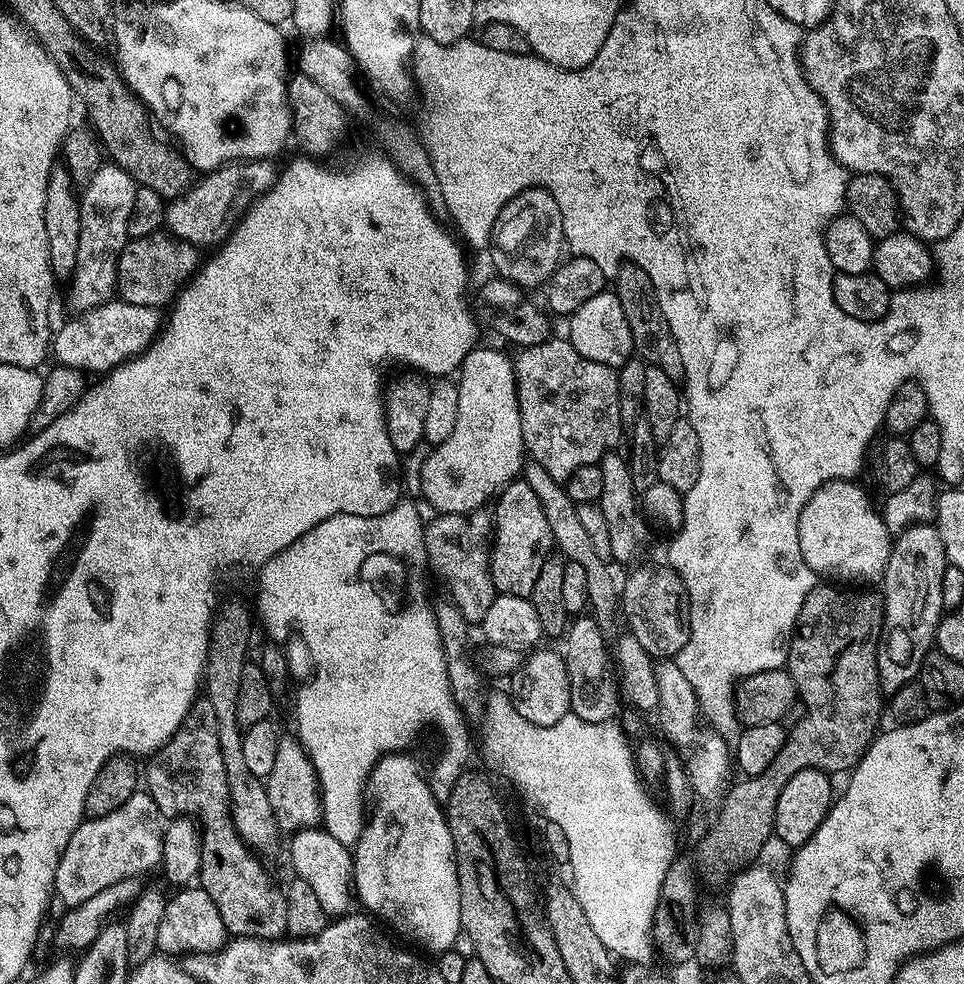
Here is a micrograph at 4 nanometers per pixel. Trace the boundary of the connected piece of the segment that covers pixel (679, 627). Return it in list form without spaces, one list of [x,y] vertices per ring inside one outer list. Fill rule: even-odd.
[[[667,563],[644,564],[628,572],[622,616],[627,631],[653,658],[674,658],[690,638],[690,598],[682,578]]]

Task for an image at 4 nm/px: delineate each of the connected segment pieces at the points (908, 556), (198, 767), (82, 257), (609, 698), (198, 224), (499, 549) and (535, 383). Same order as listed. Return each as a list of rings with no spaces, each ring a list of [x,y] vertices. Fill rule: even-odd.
[[[931,523],[912,524],[893,539],[882,581],[884,635],[876,659],[885,693],[894,693],[903,684],[917,679],[926,654],[933,651],[940,617],[946,612],[942,602],[942,578],[948,565],[939,530]]]
[[[201,699],[193,705],[184,724],[177,730],[168,743],[160,749],[155,758],[149,759],[148,785],[146,791],[154,798],[154,802],[160,808],[160,815],[164,818],[195,818],[198,821],[200,833],[200,874],[199,887],[214,898],[214,906],[218,906],[218,914],[222,914],[222,922],[226,922],[226,930],[233,937],[249,936],[255,940],[279,940],[288,931],[286,926],[286,902],[280,904],[284,892],[276,896],[277,890],[273,884],[273,877],[268,872],[260,876],[264,869],[261,861],[249,851],[242,842],[242,838],[236,833],[236,827],[232,821],[232,808],[228,805],[228,787],[223,780],[226,774],[222,766],[222,750],[218,746],[218,726],[214,722],[214,706],[210,706],[208,699]]]
[[[104,162],[88,185],[82,188],[80,221],[82,230],[78,234],[78,266],[70,281],[73,309],[83,310],[105,304],[113,299],[116,291],[116,267],[129,236],[127,222],[134,210],[137,183],[132,175],[117,164]]]
[[[588,614],[575,617],[568,626],[562,648],[567,673],[569,675],[571,704],[570,712],[584,722],[599,724],[613,721],[622,702],[620,686],[617,682],[610,654],[606,652],[607,639],[595,619]]]
[[[271,159],[232,160],[212,172],[203,173],[199,177],[200,181],[197,179],[179,196],[167,201],[163,221],[167,231],[177,241],[193,246],[216,246],[227,240],[228,233],[238,219],[238,213],[241,213],[253,198],[267,192],[276,181],[278,168],[272,163]]]
[[[517,478],[500,489],[494,500],[495,504],[494,527],[488,554],[492,585],[501,596],[531,597],[538,570],[542,570],[542,562],[546,562],[546,558],[554,552],[550,526],[546,523],[542,502],[538,494],[530,490],[527,480]]]
[[[551,338],[541,345],[521,348],[515,353],[514,363],[524,450],[531,463],[542,466],[550,478],[565,482],[582,466],[599,464],[615,449],[612,447],[619,442],[626,425],[622,415],[622,380],[613,369],[582,358],[567,338]]]

